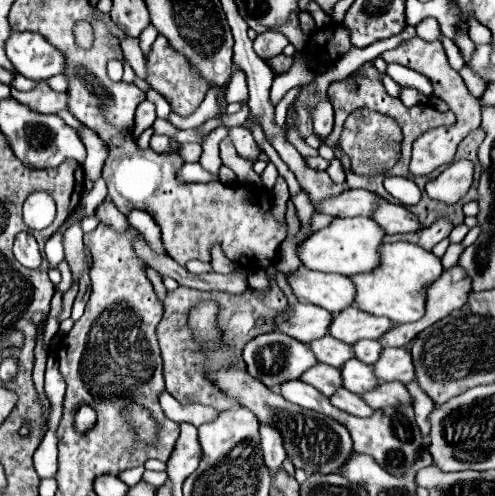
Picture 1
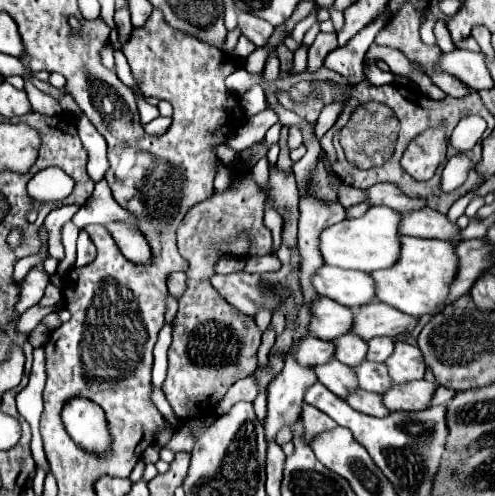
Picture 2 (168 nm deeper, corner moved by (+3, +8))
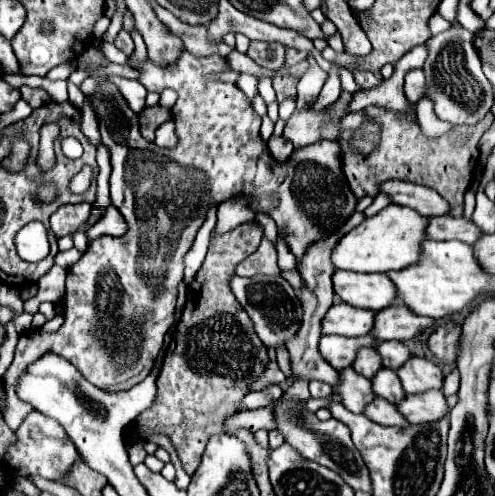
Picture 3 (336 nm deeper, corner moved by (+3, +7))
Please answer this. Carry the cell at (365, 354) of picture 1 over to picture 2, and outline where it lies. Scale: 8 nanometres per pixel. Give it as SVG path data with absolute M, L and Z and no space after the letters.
M373 338L367 344L369 344L367 360L371 362L385 362L393 354L393 348L395 348L393 338Z

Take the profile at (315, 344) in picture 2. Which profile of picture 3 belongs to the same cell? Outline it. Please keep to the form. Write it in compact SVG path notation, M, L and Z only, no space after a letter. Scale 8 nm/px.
M323 335L319 341L319 353L331 367L341 371L353 363L359 347L375 347L375 345L377 341L371 335L363 335L363 337Z

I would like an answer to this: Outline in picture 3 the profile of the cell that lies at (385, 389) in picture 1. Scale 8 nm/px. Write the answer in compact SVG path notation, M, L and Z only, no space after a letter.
M439 389L421 395L407 395L397 409L409 423L431 423L447 415L447 403Z

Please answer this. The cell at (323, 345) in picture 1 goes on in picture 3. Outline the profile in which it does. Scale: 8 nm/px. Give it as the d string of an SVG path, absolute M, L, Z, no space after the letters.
M361 347L361 349L357 351L355 361L353 361L353 369L355 369L357 373L361 373L363 377L371 379L371 377L381 369L381 357L377 355L375 349L371 349L371 347Z

